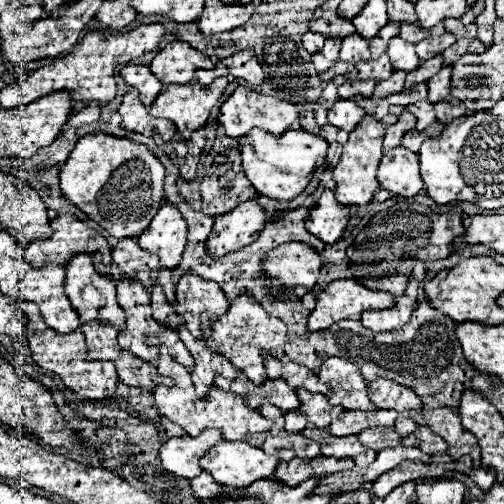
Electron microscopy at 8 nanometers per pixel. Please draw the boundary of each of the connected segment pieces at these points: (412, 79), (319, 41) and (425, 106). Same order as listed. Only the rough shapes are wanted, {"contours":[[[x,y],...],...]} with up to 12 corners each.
{"contours":[[[440,56],[424,60],[406,76],[406,88],[430,80],[440,68]],[[316,32],[302,36],[304,48],[312,54],[324,46],[324,36]],[[428,100],[406,106],[418,116],[418,130],[428,128],[436,120]]]}

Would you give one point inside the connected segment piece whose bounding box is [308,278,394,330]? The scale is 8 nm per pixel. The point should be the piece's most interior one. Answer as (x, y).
(341, 299)

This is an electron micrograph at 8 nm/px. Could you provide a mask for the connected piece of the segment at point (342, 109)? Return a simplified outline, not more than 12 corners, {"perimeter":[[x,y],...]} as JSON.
{"perimeter":[[336,100],[328,122],[352,132],[364,110],[354,100]]}

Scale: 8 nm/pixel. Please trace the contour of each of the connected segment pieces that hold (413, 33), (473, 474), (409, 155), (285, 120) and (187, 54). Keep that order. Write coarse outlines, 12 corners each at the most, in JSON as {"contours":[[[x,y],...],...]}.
{"contours":[[[400,24],[400,38],[412,44],[428,38],[418,24]],[[470,468],[466,474],[488,490],[496,476],[490,468]],[[402,146],[386,150],[378,182],[394,196],[424,188],[418,156]],[[238,86],[218,122],[228,136],[282,134],[298,106]],[[182,40],[150,64],[162,84],[188,84],[212,58]]]}

